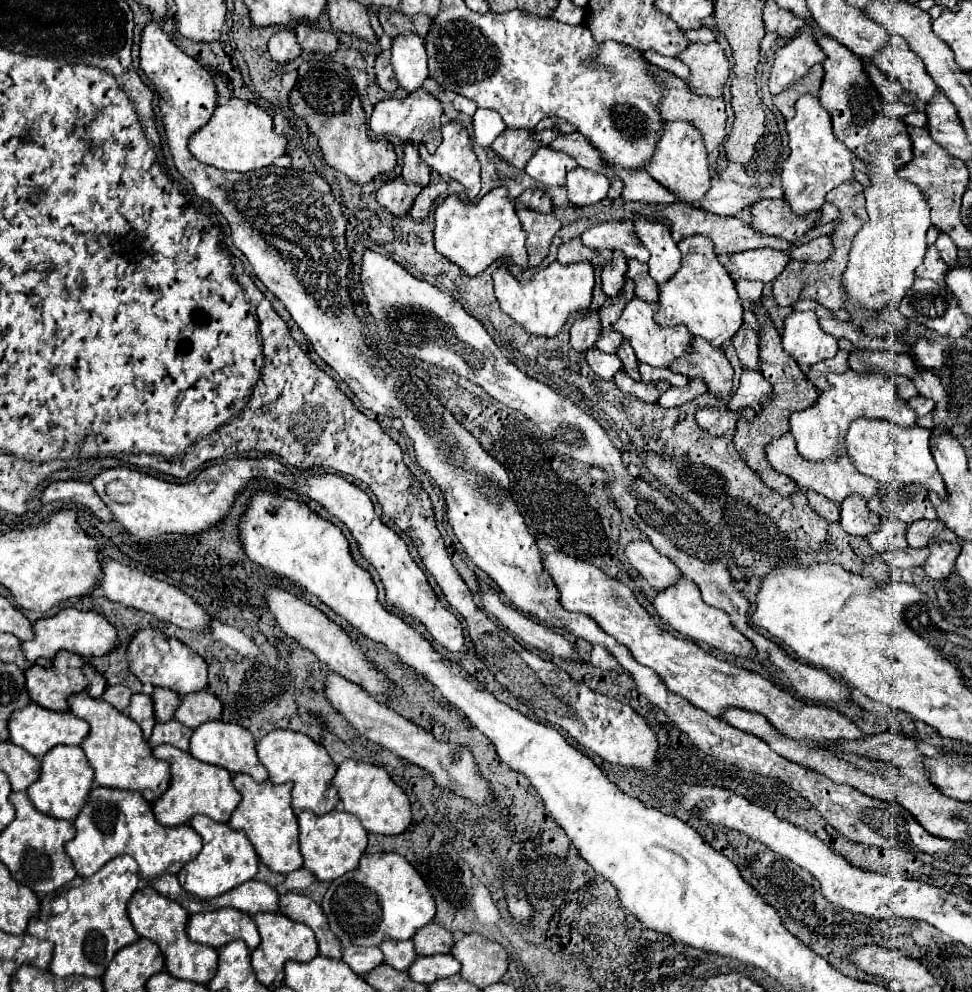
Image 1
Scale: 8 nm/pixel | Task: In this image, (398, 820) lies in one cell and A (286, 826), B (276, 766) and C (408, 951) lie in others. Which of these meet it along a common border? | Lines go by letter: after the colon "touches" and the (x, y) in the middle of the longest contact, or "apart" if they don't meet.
A: apart
B: touches (333, 778)
C: apart

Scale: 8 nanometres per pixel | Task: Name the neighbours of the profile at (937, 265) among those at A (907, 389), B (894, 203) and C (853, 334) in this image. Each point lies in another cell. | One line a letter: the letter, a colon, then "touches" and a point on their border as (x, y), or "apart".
A: apart
B: touches (921, 262)
C: apart

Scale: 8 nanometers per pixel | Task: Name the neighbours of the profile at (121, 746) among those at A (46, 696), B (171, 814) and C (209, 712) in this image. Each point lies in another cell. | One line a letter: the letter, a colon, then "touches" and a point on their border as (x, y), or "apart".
A: touches (79, 692)
B: touches (169, 773)
C: apart

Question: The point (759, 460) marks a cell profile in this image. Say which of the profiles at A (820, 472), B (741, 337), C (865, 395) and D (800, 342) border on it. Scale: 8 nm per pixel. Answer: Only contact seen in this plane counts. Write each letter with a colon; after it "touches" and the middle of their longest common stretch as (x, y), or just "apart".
A: touches (772, 465)
B: touches (758, 349)
C: touches (801, 409)
D: touches (787, 352)

